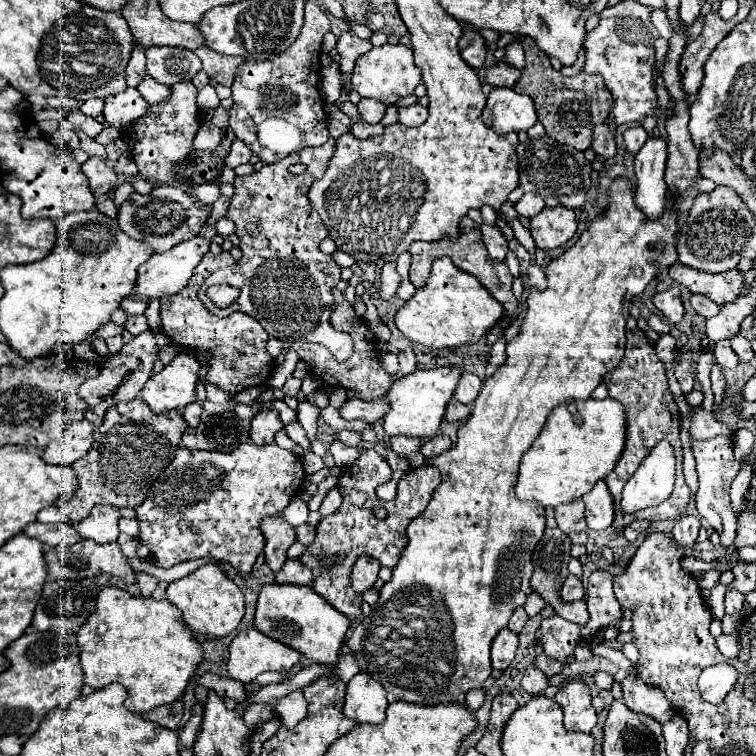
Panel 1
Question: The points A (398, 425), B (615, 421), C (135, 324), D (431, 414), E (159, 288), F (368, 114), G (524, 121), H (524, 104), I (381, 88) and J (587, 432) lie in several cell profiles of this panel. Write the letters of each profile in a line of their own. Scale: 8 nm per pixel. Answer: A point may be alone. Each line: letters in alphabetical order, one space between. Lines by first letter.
A D
B J
C
E
F
G H
I

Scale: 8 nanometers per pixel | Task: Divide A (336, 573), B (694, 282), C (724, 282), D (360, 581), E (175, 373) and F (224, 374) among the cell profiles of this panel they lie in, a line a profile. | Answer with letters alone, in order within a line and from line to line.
A
B C
D
E
F

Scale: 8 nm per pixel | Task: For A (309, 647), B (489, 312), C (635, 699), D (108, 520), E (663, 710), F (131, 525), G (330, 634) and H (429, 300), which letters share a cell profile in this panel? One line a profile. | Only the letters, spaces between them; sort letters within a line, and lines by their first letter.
A G
B H
C E
D
F

